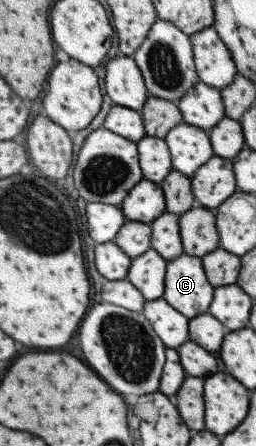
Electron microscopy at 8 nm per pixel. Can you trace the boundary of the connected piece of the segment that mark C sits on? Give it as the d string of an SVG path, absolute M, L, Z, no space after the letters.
M180 256L166 262L162 298L178 313L192 319L207 313L213 287L208 283L200 257Z

